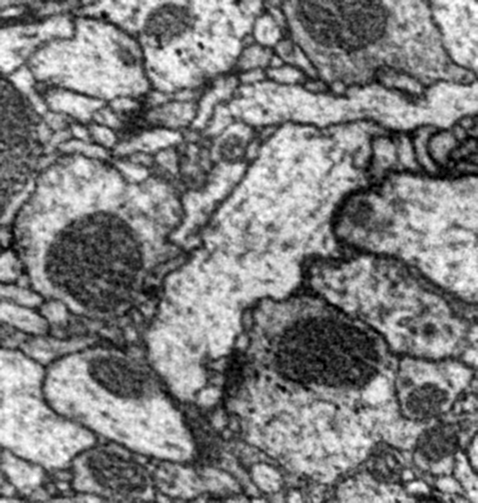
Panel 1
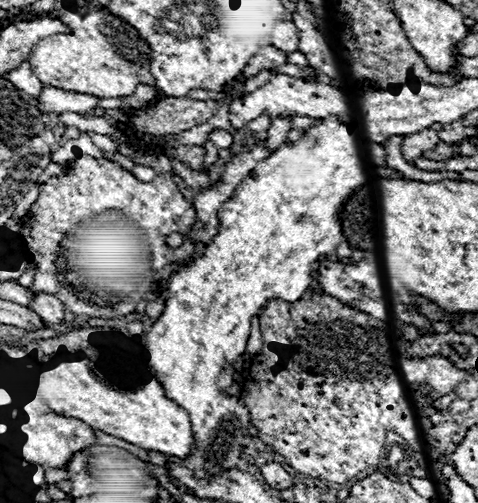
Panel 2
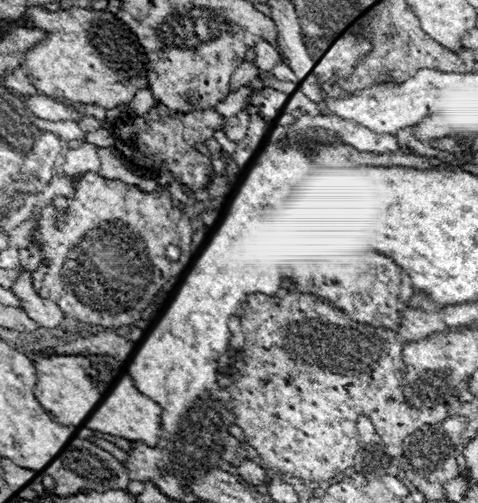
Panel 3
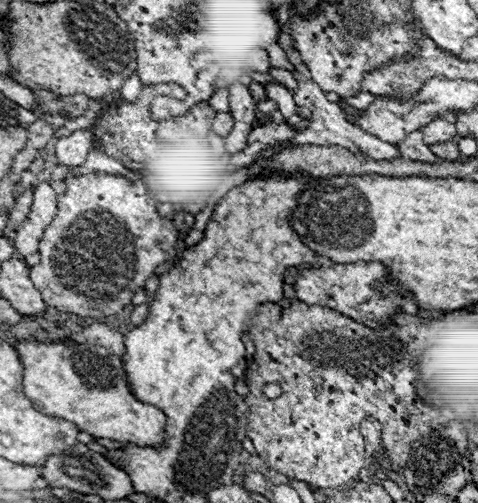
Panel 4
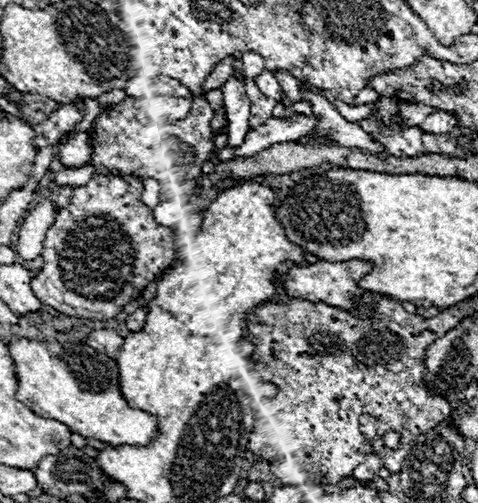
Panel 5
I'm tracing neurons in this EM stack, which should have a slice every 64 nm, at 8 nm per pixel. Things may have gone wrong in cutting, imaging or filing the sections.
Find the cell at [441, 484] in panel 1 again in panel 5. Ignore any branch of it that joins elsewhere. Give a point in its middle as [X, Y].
[477, 499]

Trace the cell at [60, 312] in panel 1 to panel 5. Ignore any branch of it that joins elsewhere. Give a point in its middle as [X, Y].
[13, 285]

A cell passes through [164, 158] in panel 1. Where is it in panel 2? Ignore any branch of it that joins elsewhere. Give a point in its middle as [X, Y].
[194, 179]

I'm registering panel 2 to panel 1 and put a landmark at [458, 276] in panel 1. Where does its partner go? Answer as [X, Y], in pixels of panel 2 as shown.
[439, 279]

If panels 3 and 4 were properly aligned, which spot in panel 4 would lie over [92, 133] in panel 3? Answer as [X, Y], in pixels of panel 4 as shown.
[81, 124]

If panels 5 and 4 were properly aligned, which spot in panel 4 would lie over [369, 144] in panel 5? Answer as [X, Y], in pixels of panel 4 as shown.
[371, 148]

